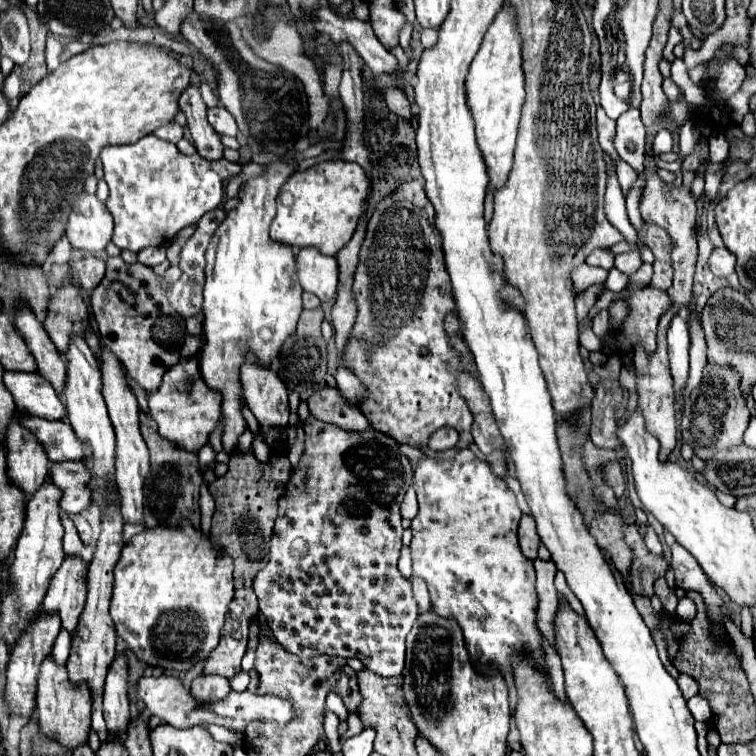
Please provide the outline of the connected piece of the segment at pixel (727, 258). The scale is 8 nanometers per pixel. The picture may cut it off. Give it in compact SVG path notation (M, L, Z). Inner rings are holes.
M714 248L708 266L714 276L718 278L730 278L736 272L736 256L728 252L726 248Z

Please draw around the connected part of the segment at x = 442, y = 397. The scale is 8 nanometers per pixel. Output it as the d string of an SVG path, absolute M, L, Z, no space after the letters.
M400 186L380 200L372 212L366 240L360 250L360 264L354 278L358 318L352 328L352 338L342 354L342 364L348 366L368 390L360 410L370 426L388 434L398 444L414 448L428 446L430 436L442 426L452 426L458 432L468 432L472 426L472 414L456 390L454 372L462 372L462 354L454 350L444 326L446 316L454 310L454 300L442 256L442 238L432 222L434 208L422 186L410 190Z

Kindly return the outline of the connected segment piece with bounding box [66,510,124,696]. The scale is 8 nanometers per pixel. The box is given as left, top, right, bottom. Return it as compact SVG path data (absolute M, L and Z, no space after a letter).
M108 512L102 520L102 532L98 538L98 548L94 552L94 560L88 566L88 594L86 594L86 606L80 614L80 622L76 628L76 634L72 636L72 650L68 658L68 678L72 684L86 684L94 694L98 694L104 688L106 674L114 660L114 648L116 648L116 634L114 624L110 620L108 608L110 608L110 596L112 596L112 582L114 582L114 566L120 558L122 550L122 526L124 520L118 512Z

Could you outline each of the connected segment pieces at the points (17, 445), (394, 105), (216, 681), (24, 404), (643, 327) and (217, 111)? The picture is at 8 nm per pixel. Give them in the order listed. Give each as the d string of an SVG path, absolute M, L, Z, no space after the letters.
M16 412L8 426L6 464L10 482L24 492L28 502L28 498L32 498L48 478L48 458L44 454L44 446L40 446L40 442L18 424L18 416L24 414Z
M396 86L384 88L384 100L386 100L388 108L390 108L394 114L398 114L398 116L402 116L402 118L408 118L408 120L412 118L410 102L408 102L408 98L404 96L404 92L398 90Z
M210 674L210 676L198 676L192 682L190 694L198 700L198 702L218 702L224 700L230 694L230 684L226 678Z
M4 372L2 380L14 396L16 408L20 412L48 420L60 420L66 416L66 406L62 400L36 372Z
M654 288L624 290L624 300L630 304L630 316L622 324L622 332L632 344L642 342L646 352L656 350L658 318L668 310L670 300L666 292Z
M222 106L208 108L208 122L218 134L228 134L228 136L236 136L238 134L238 126L236 126L234 116Z

